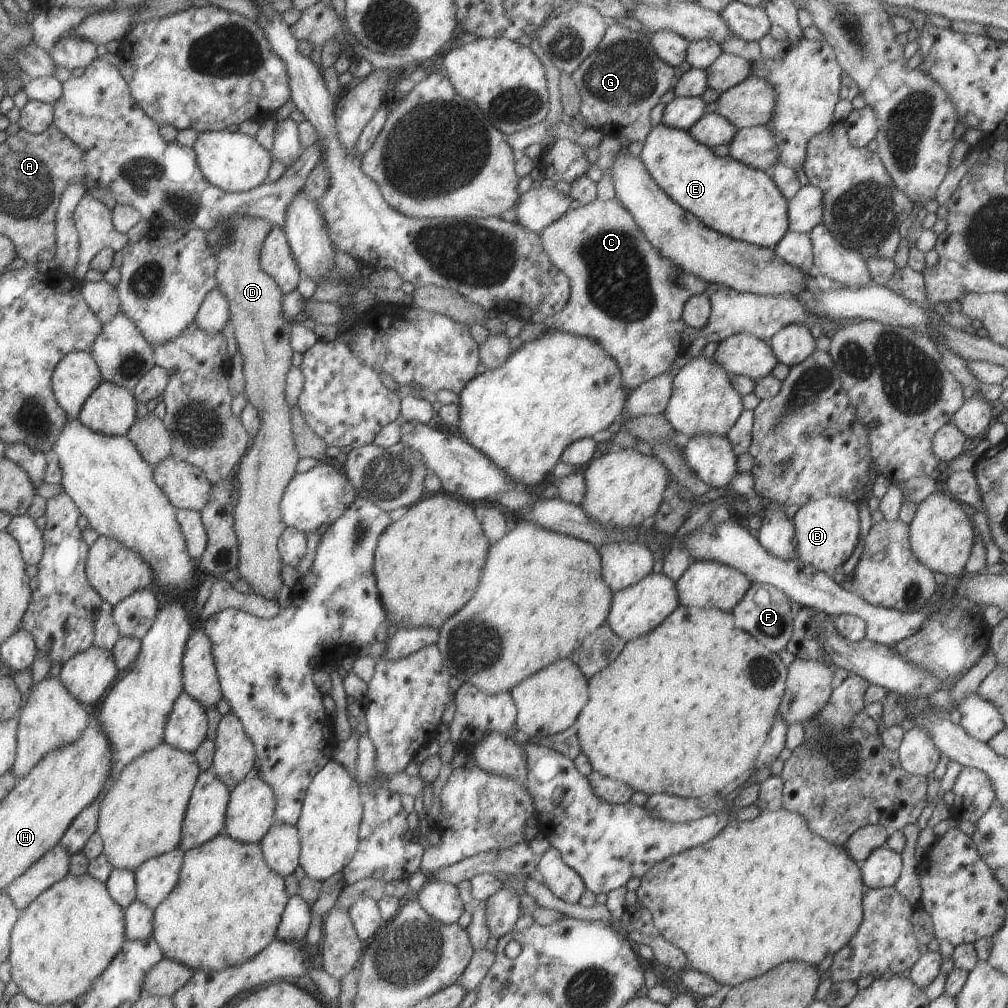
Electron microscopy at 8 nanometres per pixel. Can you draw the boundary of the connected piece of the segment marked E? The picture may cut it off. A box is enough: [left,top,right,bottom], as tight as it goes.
[639,121,789,249]

